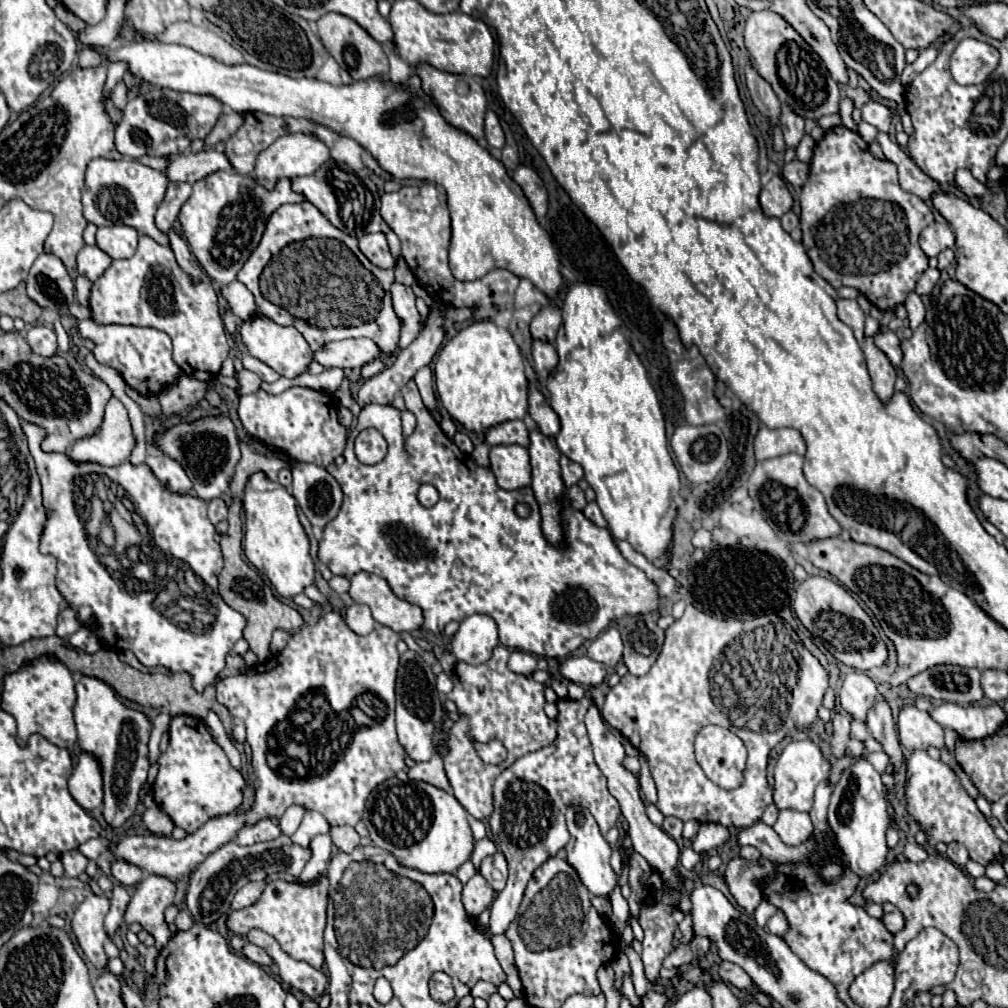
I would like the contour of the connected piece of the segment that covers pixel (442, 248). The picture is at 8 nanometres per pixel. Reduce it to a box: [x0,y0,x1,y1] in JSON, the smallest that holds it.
[381,184,519,320]

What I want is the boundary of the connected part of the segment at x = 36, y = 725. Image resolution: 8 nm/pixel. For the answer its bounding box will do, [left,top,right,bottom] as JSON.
[1,654,77,750]

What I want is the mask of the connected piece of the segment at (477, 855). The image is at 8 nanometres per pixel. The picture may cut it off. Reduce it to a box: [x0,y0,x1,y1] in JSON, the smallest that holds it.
[471,836,497,868]

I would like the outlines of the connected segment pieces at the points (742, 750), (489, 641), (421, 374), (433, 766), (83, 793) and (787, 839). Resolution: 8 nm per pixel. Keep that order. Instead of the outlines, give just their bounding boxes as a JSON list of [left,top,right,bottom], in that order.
[[695,726,747,788],[451,614,499,664],[414,366,437,410],[407,754,451,792],[69,752,103,812],[773,810,813,846]]

